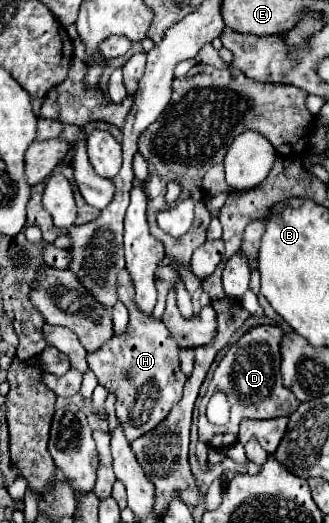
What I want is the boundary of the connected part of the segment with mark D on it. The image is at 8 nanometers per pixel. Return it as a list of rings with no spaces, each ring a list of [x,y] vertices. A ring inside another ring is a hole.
[[[257,325],[257,327],[251,327],[247,333],[243,333],[229,347],[225,357],[217,365],[217,369],[213,373],[213,379],[211,379],[211,385],[209,385],[205,397],[201,399],[201,405],[199,405],[199,439],[201,441],[207,441],[215,449],[223,449],[223,447],[229,447],[237,441],[239,421],[243,417],[275,419],[275,417],[289,417],[291,413],[295,413],[295,409],[299,407],[299,401],[291,393],[291,389],[287,389],[283,385],[281,375],[279,375],[279,363],[281,363],[279,339],[281,337],[283,337],[281,327],[277,327],[277,325]],[[217,389],[225,391],[229,395],[229,401],[231,401],[231,417],[221,427],[213,425],[205,419],[205,405]]]

